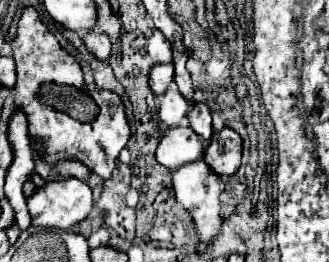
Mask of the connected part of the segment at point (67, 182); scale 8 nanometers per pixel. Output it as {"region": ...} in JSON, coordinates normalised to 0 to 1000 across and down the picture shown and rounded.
{"region":[[[204,676],[204,683],[185,683],[185,691],[137,691],[131,714],[112,714],[100,729],[100,744],[82,752],[94,851],[112,859],[112,866],[210,874],[271,821],[277,782],[283,782],[277,721],[258,691],[234,691],[234,676]]]}

